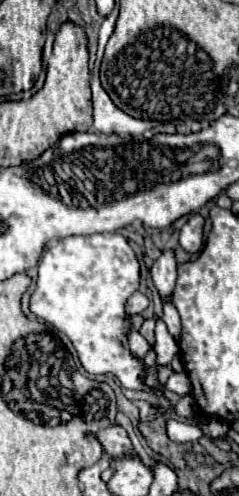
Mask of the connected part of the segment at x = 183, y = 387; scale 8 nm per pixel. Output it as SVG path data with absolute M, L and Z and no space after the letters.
M185 372L174 373L166 382L166 390L175 392L180 396L186 396L192 392L192 384Z

